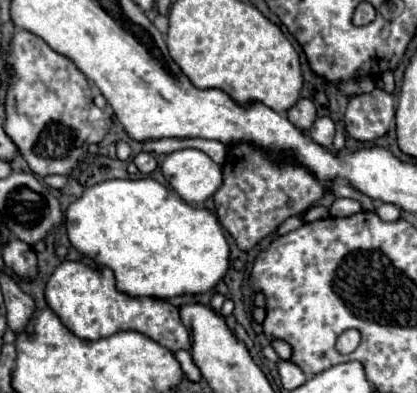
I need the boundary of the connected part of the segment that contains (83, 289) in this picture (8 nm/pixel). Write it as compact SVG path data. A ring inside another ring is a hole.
M61 262L47 282L45 300L61 322L83 340L99 340L123 330L135 330L171 352L191 348L189 332L179 320L179 310L155 298L135 298L119 292L111 268L89 268L83 262Z

